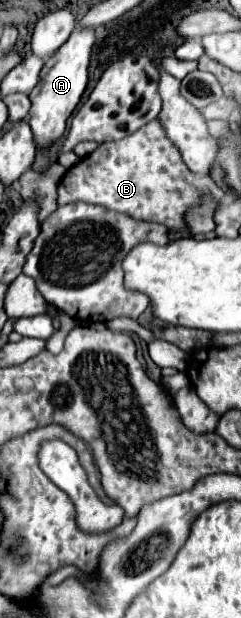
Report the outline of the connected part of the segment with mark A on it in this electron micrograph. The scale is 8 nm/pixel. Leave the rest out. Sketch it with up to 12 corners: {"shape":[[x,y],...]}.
{"shape":[[95,28],[73,30],[31,90],[37,148],[67,128],[79,104]]}

